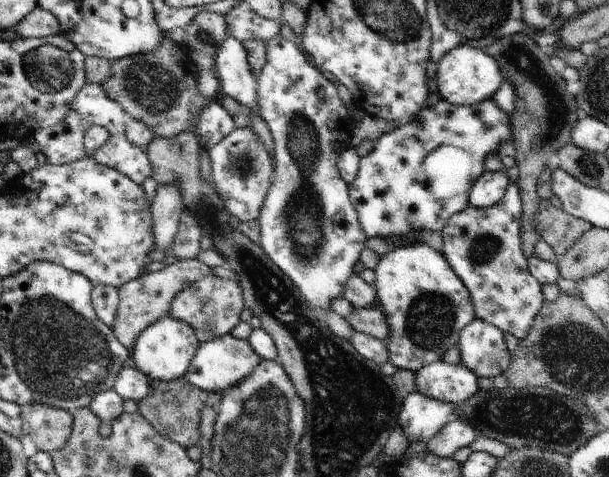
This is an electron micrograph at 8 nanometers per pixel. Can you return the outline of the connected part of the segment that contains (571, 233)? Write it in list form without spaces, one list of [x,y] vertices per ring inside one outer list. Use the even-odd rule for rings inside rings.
[[[541,200],[535,212],[534,230],[554,249],[558,258],[592,226],[592,223],[568,214],[550,200]]]

